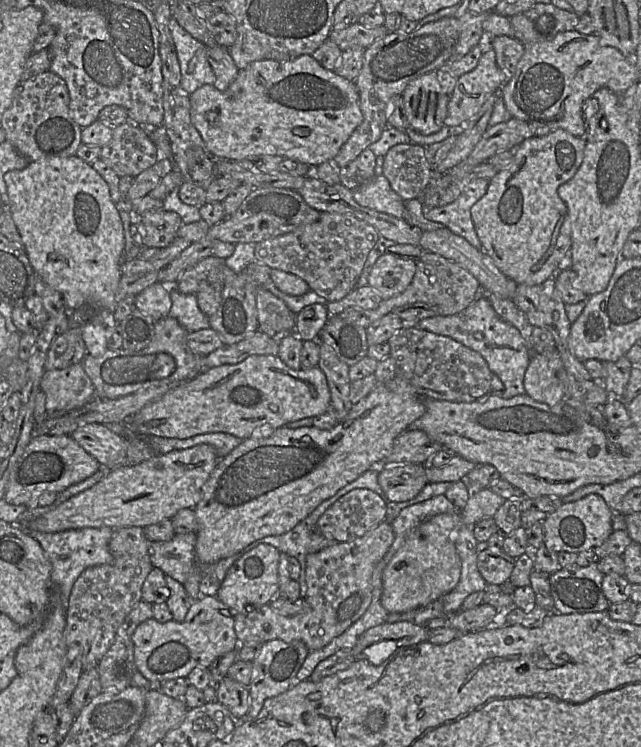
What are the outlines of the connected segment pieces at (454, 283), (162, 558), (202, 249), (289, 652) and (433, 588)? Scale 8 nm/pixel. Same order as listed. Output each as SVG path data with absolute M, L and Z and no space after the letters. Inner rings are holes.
M423 252L416 261L417 268L414 278L402 293L390 299L382 300L374 309L350 307L338 314L338 316L367 328L373 322L400 306L421 303L435 311L437 316L450 316L464 311L479 296L481 291L479 281L458 264L433 252Z
M195 532L175 534L170 541L151 541L148 553L153 567L184 585L197 563L196 541Z
M254 188L235 213L211 225L207 234L199 241L191 243L181 254L158 271L158 282L174 282L180 274L195 266L200 260L213 255L212 249L218 242L258 243L296 230L319 219L321 212L310 207L303 197L293 189Z
M271 640L264 643L253 659L253 671L249 688L249 711L246 718L255 718L267 699L286 692L297 681L296 675L310 653L301 641L286 643L282 640Z
M483 488L469 496L466 506L457 513L436 515L414 529L383 569L381 603L387 612L409 612L451 592L461 576L461 560L455 546L459 529L463 525L475 525L484 518L493 518L505 501L489 488Z

